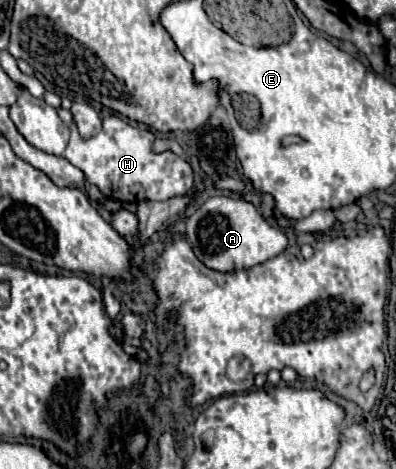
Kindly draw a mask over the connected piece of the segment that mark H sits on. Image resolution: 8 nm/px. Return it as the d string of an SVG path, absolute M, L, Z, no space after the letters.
M58 108L58 116L70 128L70 142L64 150L64 158L76 168L80 168L88 176L88 182L98 186L106 198L118 202L168 200L176 194L186 194L194 186L192 166L170 150L160 154L154 152L152 144L156 136L150 130L140 130L136 126L130 126L122 118L110 114L102 118L102 130L94 138L82 140L78 136L70 110Z

